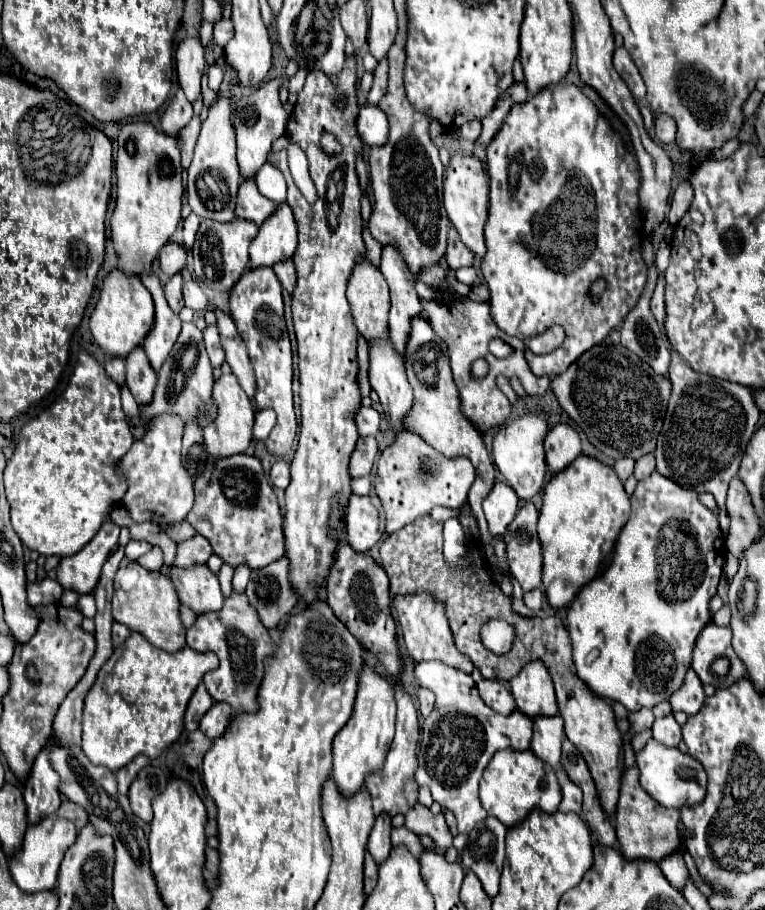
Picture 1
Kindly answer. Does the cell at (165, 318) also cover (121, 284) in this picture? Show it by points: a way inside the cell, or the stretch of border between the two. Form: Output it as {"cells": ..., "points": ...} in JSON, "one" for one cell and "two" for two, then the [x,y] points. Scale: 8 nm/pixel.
{"cells":"two","points":[[140,279],[141,283],[151,293],[155,308],[155,322],[142,347]]}

